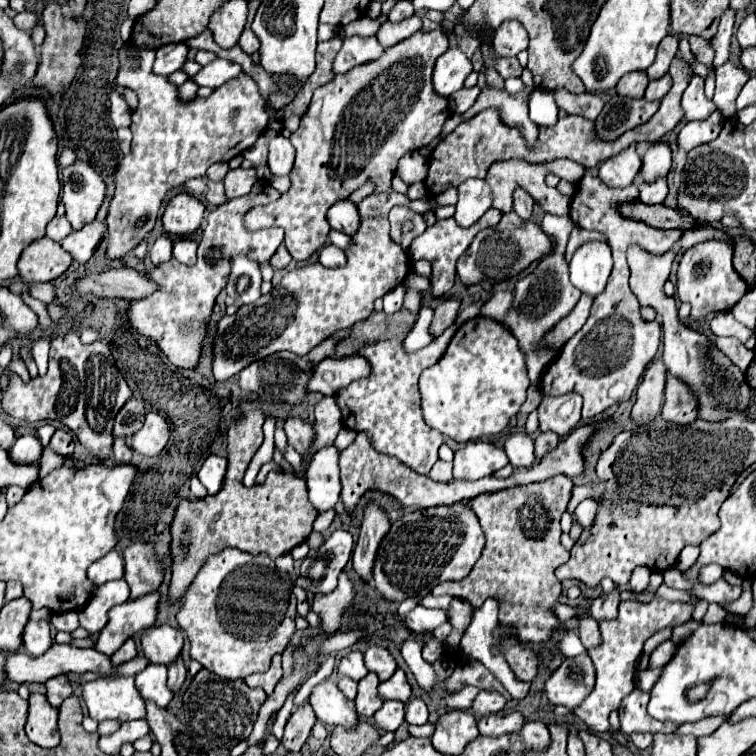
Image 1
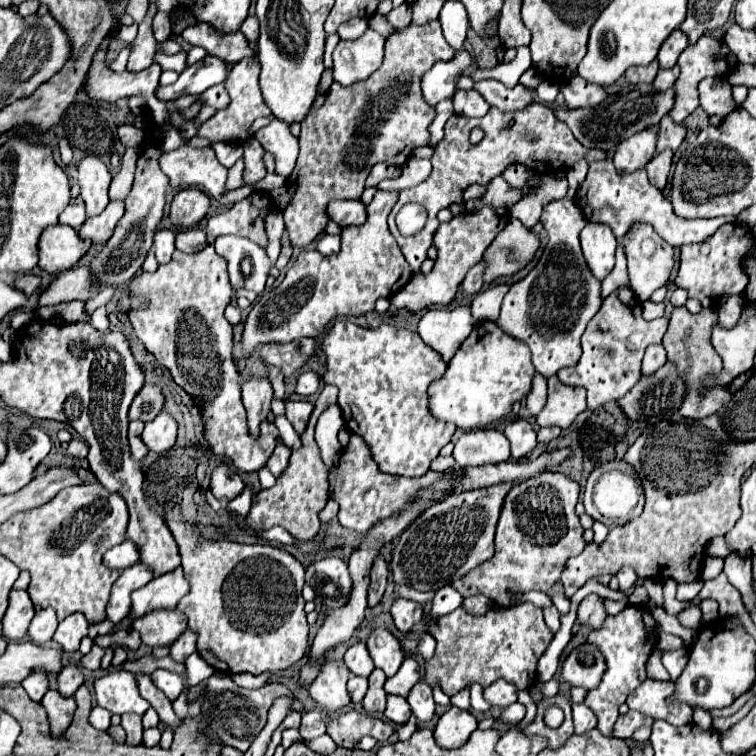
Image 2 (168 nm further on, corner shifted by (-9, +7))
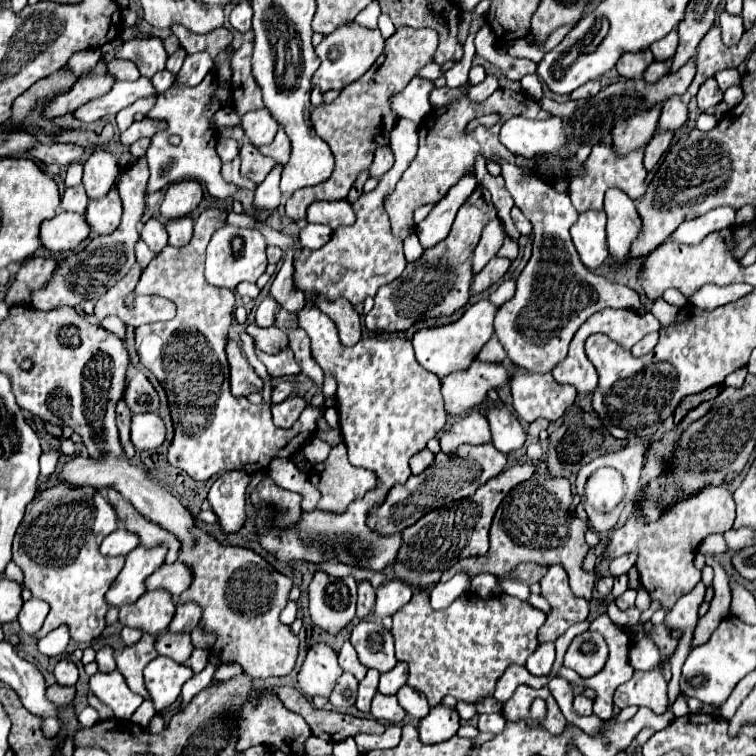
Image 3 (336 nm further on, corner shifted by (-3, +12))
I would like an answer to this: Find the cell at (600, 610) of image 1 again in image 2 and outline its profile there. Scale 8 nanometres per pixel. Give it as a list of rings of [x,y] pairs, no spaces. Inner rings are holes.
[[[623,567],[623,569],[617,573],[617,579],[619,579],[619,589],[621,589],[621,591],[629,591],[629,589],[633,587],[633,583],[637,581],[637,575],[633,573],[633,569]]]

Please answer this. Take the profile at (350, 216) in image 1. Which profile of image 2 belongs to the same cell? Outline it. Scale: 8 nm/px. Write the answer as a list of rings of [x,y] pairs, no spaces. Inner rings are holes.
[[[349,199],[349,201],[331,201],[327,207],[329,219],[333,219],[339,227],[349,225],[363,225],[367,217],[367,207],[361,199]]]

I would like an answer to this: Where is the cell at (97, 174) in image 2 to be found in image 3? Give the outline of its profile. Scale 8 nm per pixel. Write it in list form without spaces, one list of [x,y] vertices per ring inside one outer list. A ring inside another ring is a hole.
[[[101,146],[93,148],[93,154],[83,164],[83,186],[91,200],[105,196],[119,176],[117,160]]]

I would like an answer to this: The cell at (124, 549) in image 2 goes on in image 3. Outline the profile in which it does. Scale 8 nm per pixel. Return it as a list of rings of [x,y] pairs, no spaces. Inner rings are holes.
[[[117,528],[101,542],[101,552],[105,556],[127,556],[137,546],[139,546],[139,538],[133,532],[125,528]]]

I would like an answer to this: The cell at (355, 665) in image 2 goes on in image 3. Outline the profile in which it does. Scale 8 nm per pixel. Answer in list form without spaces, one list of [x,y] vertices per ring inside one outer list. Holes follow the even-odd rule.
[[[345,642],[341,652],[339,652],[339,664],[345,672],[351,672],[357,680],[363,680],[365,678],[365,668],[359,664],[359,658],[357,658],[357,652],[355,648],[351,646],[351,642]]]

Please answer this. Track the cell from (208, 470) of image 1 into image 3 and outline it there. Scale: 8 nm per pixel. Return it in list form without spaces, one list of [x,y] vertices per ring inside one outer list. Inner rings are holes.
[[[225,472],[215,480],[215,484],[209,490],[207,500],[225,534],[239,532],[245,524],[247,486],[249,486],[249,476],[245,472]]]

